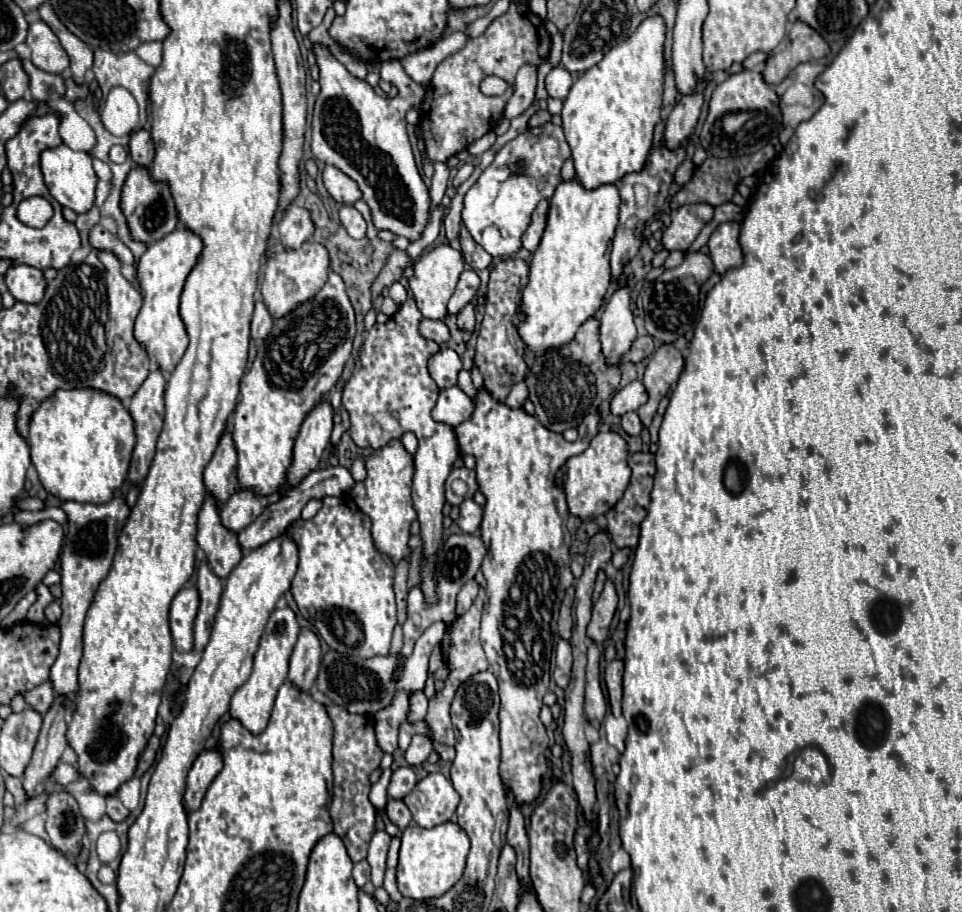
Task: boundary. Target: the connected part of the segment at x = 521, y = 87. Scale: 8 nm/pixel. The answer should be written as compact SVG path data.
M530 63L520 67L516 81L514 81L514 95L506 103L506 111L504 111L504 115L508 119L522 115L532 105L534 93L536 93L536 71L538 71L538 67L530 65Z

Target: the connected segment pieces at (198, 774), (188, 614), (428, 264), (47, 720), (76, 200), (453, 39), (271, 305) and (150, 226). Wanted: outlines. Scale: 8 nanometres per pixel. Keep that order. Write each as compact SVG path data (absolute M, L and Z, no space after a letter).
M210 749L198 755L192 769L188 771L186 791L184 791L184 807L186 811L196 811L204 799L204 793L212 779L222 769L222 755L218 749Z
M184 587L182 591L178 591L170 605L170 629L178 653L186 653L194 647L194 619L198 603L198 589Z
M440 245L428 253L424 253L416 265L414 265L414 277L410 279L410 289L414 293L414 299L416 299L416 305L420 309L420 313L426 317L426 319L438 319L442 321L448 311L446 311L446 305L448 305L448 299L452 297L454 289L456 289L456 283L458 283L458 277L460 273L464 271L464 259L462 259L462 253L452 249L450 245Z
M54 699L52 707L44 715L44 725L42 725L36 749L34 749L34 757L22 779L24 789L30 797L34 795L36 783L46 781L50 777L52 769L60 761L62 751L68 745L66 743L66 727L68 727L66 717L68 717L66 707L62 707L62 703L58 703L58 699Z
M58 145L54 149L46 149L40 155L40 167L44 175L44 183L50 195L62 205L70 207L76 213L86 213L94 205L94 189L96 189L96 173L92 169L92 157L84 151L74 151L68 145Z
M452 33L450 37L444 37L440 41L436 41L430 49L422 49L416 53L410 53L402 59L398 59L404 67L404 71L408 73L408 77L422 85L424 89L430 85L430 79L434 75L434 67L446 59L448 55L452 55L454 51L460 51L464 47L466 35L464 33Z
M306 241L302 249L296 249L296 251L280 251L280 253L270 255L264 265L262 295L264 295L264 303L268 311L272 313L272 317L274 319L284 317L294 307L314 297L328 279L328 267L330 267L330 255L326 247L322 247L316 241Z
M134 167L130 171L130 175L126 177L126 183L122 189L122 209L128 219L132 237L136 241L144 241L148 245L152 241L162 239L164 235L168 235L170 231L174 231L178 227L178 211L176 211L170 187L162 181L154 181L146 167Z

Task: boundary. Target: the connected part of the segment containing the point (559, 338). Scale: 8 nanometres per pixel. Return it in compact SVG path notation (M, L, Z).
M572 179L562 181L554 191L554 197L550 199L546 231L532 255L528 285L524 287L520 303L520 311L526 317L518 323L518 335L524 341L526 351L532 355L544 355L548 349L570 343L580 325L600 311L604 295L610 287L610 247L618 225L618 207L620 195L616 185L602 185L594 191L586 191L576 179Z

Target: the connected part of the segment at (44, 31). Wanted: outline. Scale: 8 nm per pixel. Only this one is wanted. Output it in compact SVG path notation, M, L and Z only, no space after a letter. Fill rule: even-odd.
M36 21L30 25L26 45L32 51L32 63L38 69L54 75L60 75L68 69L70 59L58 43L58 37L50 31L50 27L44 21Z

